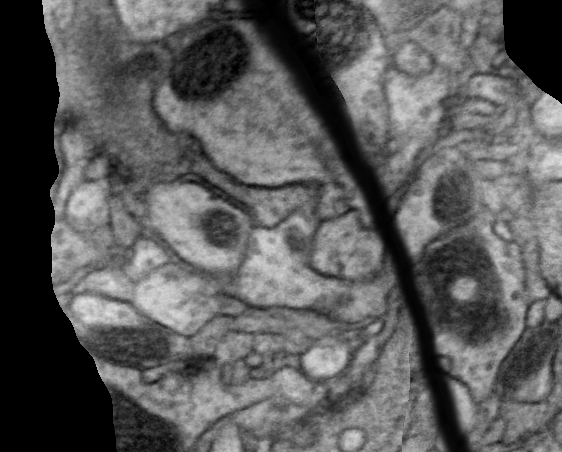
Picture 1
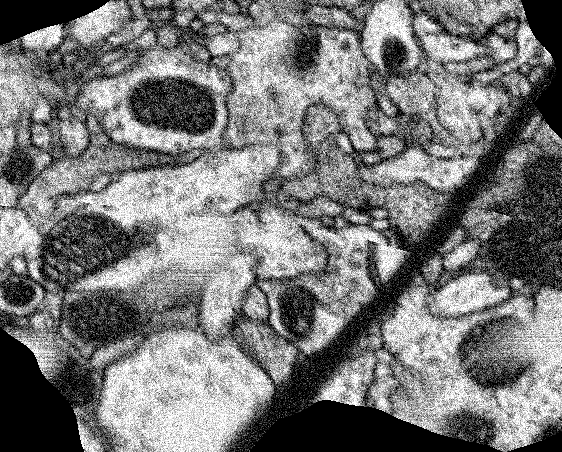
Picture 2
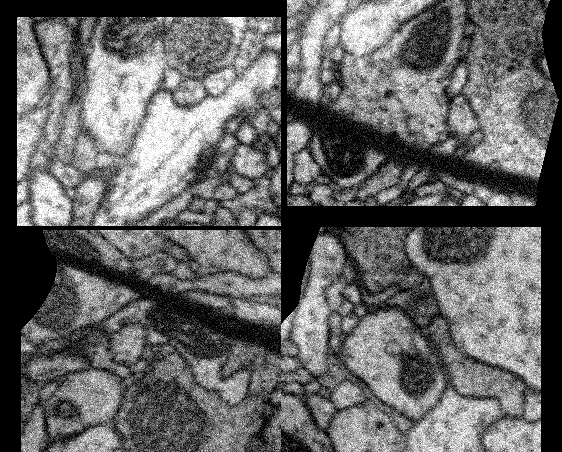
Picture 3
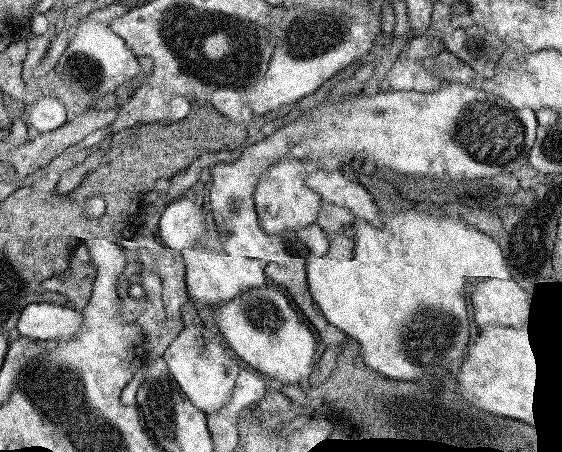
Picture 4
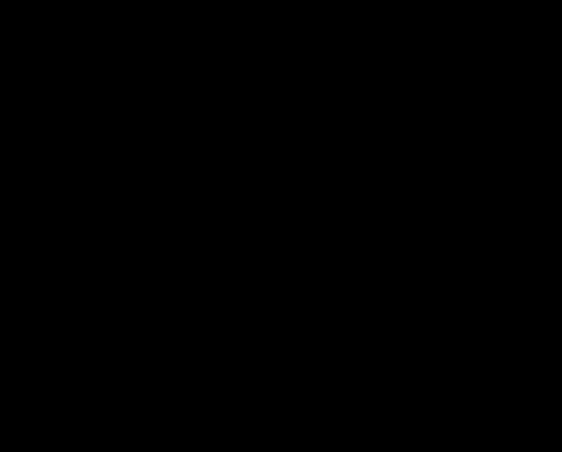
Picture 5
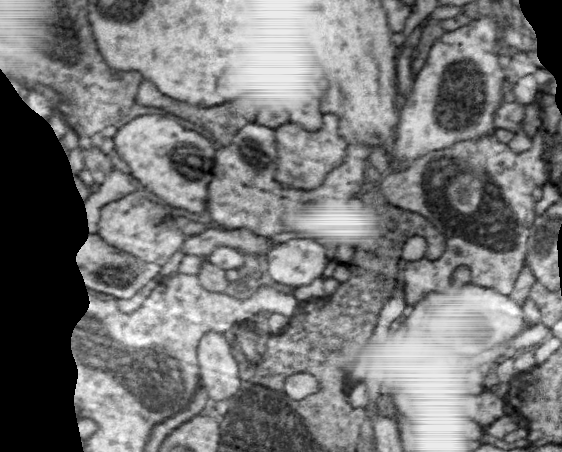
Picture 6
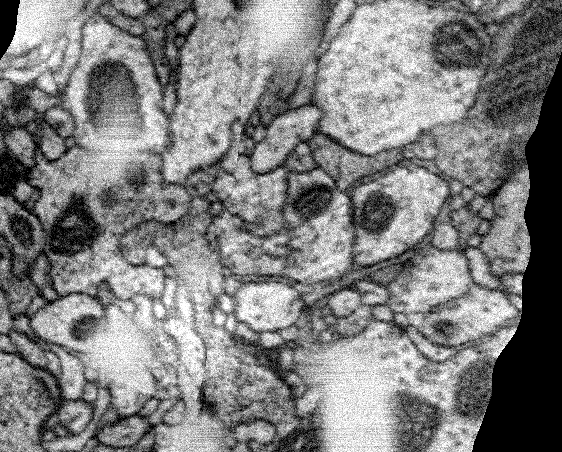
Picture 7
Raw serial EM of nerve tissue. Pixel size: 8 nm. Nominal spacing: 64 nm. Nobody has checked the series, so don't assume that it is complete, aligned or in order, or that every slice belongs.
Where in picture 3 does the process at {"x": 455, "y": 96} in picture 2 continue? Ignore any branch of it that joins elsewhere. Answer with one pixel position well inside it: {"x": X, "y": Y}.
{"x": 305, "y": 172}

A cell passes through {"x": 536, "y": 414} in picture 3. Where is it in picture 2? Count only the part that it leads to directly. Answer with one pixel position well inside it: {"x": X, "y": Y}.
{"x": 257, "y": 307}

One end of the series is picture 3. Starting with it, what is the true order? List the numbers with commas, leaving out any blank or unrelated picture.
3, 1, 4, 6, 7, 2

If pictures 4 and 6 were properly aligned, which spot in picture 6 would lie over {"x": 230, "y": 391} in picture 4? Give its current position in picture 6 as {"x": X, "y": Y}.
{"x": 115, "y": 204}

